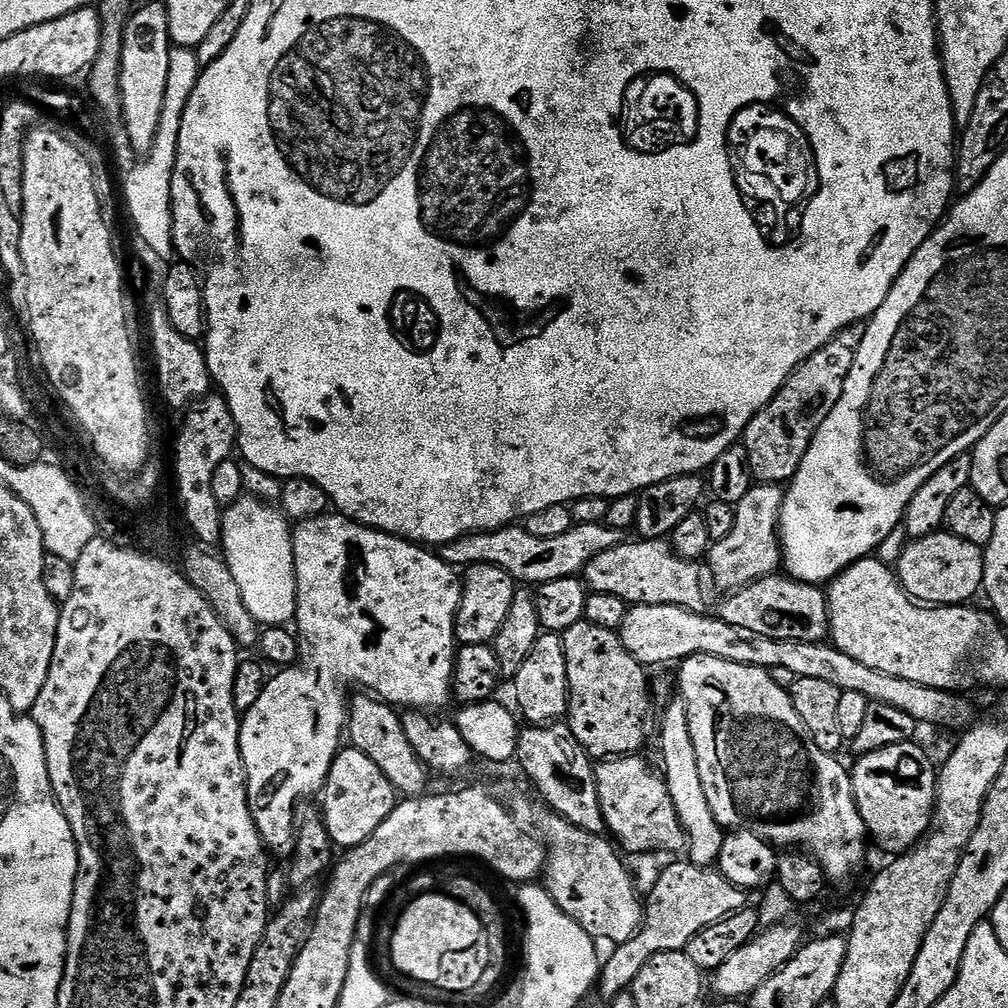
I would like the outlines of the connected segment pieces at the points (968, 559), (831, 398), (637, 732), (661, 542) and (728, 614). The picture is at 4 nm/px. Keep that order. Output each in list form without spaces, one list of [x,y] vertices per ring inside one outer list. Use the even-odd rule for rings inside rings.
[[[947,530],[931,532],[926,538],[912,540],[904,548],[898,565],[898,579],[913,600],[925,606],[964,606],[975,592],[984,587],[984,549],[950,534]]]
[[[854,323],[830,338],[822,350],[810,354],[810,358],[803,360],[790,378],[786,378],[782,390],[778,390],[772,401],[748,423],[742,443],[750,457],[750,470],[756,484],[784,486],[795,478],[814,434],[818,434],[818,426],[826,422],[830,410],[834,410],[838,398],[842,398],[850,366],[854,366],[858,346],[862,346],[864,329],[863,323]]]
[[[579,620],[570,630],[562,634],[566,650],[566,678],[568,679],[568,715],[566,723],[569,730],[578,738],[578,742],[588,751],[588,755],[597,761],[613,756],[630,756],[641,751],[648,728],[644,719],[652,708],[654,692],[648,688],[648,676],[645,665],[639,664],[626,650],[626,646],[616,632],[602,626],[594,626],[589,620]]]
[[[643,538],[633,539],[633,544],[628,542],[621,542],[618,546],[614,546],[610,550],[602,550],[602,554],[598,554],[596,558],[591,560],[582,571],[582,580],[586,585],[589,593],[597,592],[598,594],[614,594],[614,598],[622,598],[625,604],[631,606],[634,604],[645,604],[646,606],[682,606],[688,608],[692,612],[703,613],[704,608],[704,580],[706,584],[706,572],[703,567],[695,560],[683,560],[681,556],[676,555],[672,551],[671,545],[667,539],[661,538],[658,540],[646,540]]]
[[[773,574],[736,589],[725,600],[728,601],[721,606],[718,616],[730,622],[730,626],[743,626],[745,630],[754,630],[754,634],[766,634],[766,638],[775,640],[819,644],[829,639],[828,598],[823,587],[804,584],[787,574]]]

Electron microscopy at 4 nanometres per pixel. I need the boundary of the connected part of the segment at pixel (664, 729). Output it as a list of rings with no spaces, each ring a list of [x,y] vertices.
[[[675,699],[667,701],[669,704],[665,706],[664,717],[660,720],[660,756],[664,759],[662,775],[670,790],[674,810],[678,810],[678,818],[688,835],[687,859],[694,864],[712,866],[717,863],[726,832],[714,818],[710,802],[706,802],[706,790],[702,790],[702,774],[698,774],[698,754],[694,754],[694,738],[690,738],[688,707],[684,705],[683,699]]]

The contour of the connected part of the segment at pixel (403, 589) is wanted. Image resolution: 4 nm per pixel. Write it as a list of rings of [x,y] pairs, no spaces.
[[[325,514],[318,518],[299,521],[292,533],[292,545],[294,546],[294,566],[296,567],[296,618],[294,621],[295,631],[302,641],[300,645],[299,663],[287,669],[286,674],[276,674],[267,681],[261,692],[261,697],[248,712],[243,713],[240,721],[240,753],[244,763],[244,777],[248,783],[248,805],[250,814],[256,823],[256,829],[260,832],[265,849],[273,857],[291,857],[294,847],[294,829],[296,826],[296,813],[298,805],[307,796],[315,797],[321,791],[328,777],[330,766],[334,762],[336,753],[342,747],[342,741],[346,736],[346,717],[348,715],[348,699],[351,684],[360,690],[367,690],[371,695],[378,696],[400,710],[440,710],[452,696],[452,671],[456,665],[456,611],[460,605],[460,590],[462,587],[461,577],[453,565],[440,559],[435,551],[419,544],[413,544],[411,540],[404,540],[401,536],[391,536],[385,532],[379,532],[377,528],[368,528],[365,524],[359,524],[356,520],[350,520],[347,516],[339,514]]]

